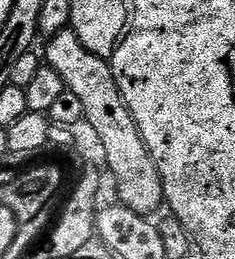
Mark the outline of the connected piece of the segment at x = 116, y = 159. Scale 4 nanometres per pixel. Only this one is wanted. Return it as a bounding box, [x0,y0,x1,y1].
[42,30,165,216]

